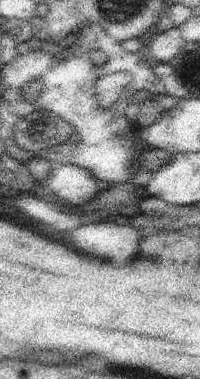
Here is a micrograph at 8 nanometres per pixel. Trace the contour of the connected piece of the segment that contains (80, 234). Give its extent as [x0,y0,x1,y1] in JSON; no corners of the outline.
[72,220,142,260]

